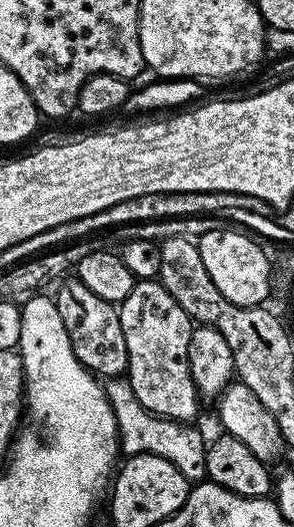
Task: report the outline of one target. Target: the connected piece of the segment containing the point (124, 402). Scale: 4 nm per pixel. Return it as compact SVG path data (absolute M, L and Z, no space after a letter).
M114 377L105 384L106 399L110 403L112 413L118 426L118 446L123 456L155 455L164 457L184 473L191 481L206 479L206 449L207 436L197 431L197 426L189 423L179 423L177 419L165 419L153 415L140 401L136 401L136 393L132 393L129 382L122 377Z

